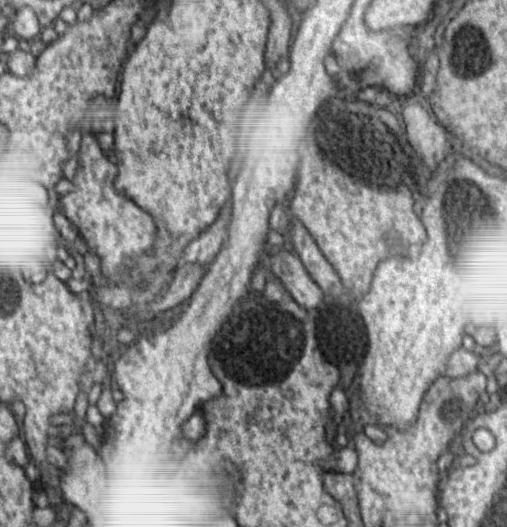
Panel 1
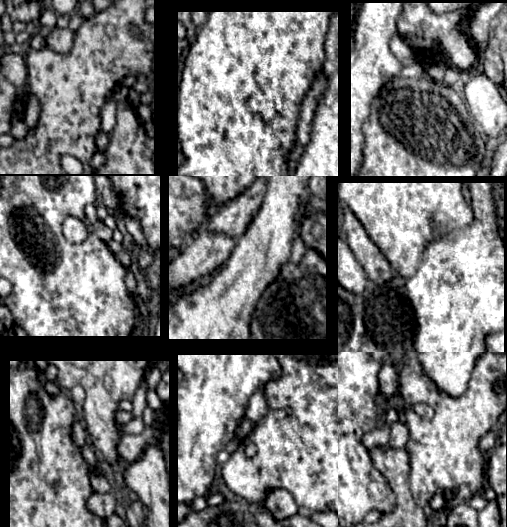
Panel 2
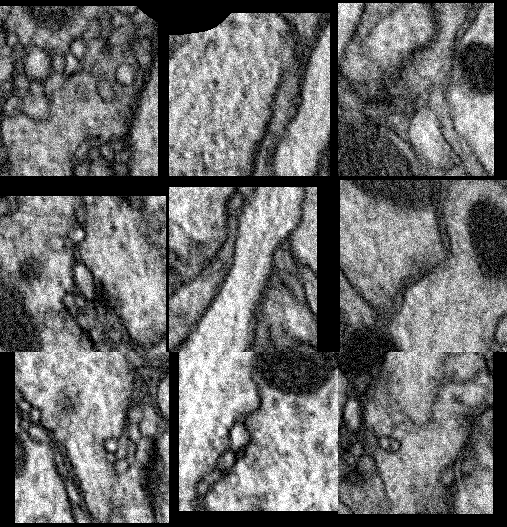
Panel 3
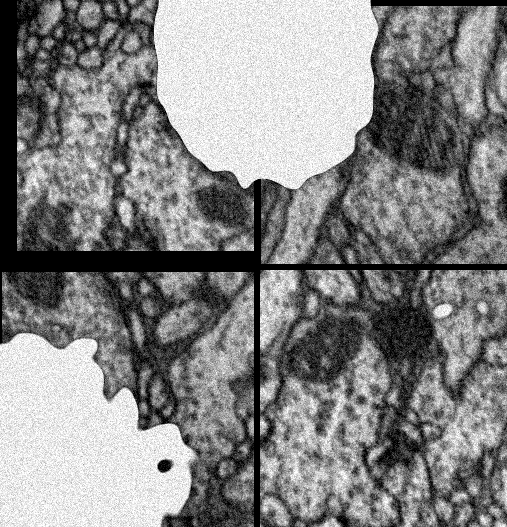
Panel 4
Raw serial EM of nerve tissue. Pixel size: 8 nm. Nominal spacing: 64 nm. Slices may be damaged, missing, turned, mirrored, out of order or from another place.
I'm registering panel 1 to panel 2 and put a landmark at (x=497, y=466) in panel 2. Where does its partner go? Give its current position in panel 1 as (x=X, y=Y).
(x=448, y=490)

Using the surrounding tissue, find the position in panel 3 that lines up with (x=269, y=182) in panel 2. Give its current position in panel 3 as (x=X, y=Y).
(x=234, y=255)

